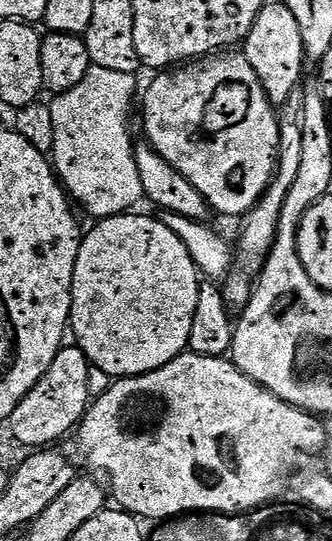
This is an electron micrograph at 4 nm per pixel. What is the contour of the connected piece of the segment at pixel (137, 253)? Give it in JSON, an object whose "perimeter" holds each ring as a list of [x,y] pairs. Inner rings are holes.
{"perimeter":[[[132,215],[109,216],[104,222],[85,236],[80,242],[78,259],[76,260],[76,270],[72,280],[72,315],[70,318],[71,332],[76,332],[79,348],[84,350],[84,354],[93,366],[96,365],[104,373],[109,373],[109,378],[119,379],[122,377],[138,377],[141,373],[149,373],[166,363],[170,363],[179,357],[181,353],[189,348],[191,339],[191,325],[195,319],[197,305],[199,303],[201,279],[196,278],[198,265],[192,262],[192,257],[188,254],[188,249],[184,246],[184,241],[172,229],[167,229],[160,221],[155,221],[152,217],[130,217]]]}

